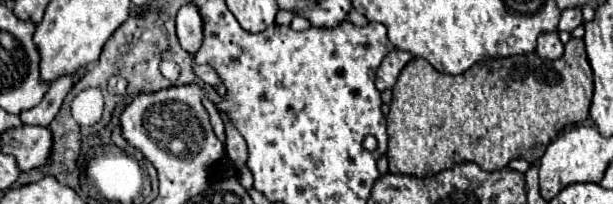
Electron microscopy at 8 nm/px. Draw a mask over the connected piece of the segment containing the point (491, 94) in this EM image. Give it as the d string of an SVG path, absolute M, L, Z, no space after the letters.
M571 39L565 45L563 57L557 61L543 61L537 53L527 53L477 63L463 75L439 73L429 61L415 57L403 67L393 87L391 111L387 115L389 171L395 175L425 177L467 161L477 163L485 171L503 169L517 157L525 157L533 163L545 153L547 143L551 143L559 131L587 119L591 97L593 71L587 61L583 39Z

